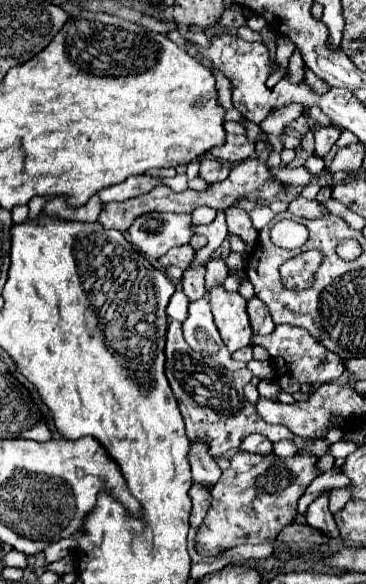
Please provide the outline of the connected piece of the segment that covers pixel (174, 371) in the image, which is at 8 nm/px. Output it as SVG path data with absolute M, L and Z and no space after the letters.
M171 321L169 329L167 329L167 347L165 347L165 355L167 355L167 365L165 365L165 373L169 379L169 385L173 389L173 395L177 397L179 409L185 417L185 425L187 425L187 437L191 441L195 439L205 439L209 441L209 453L219 459L221 455L225 455L227 451L235 451L239 449L241 441L251 435L251 433L261 433L265 435L269 441L279 441L279 439L293 439L299 451L311 451L317 457L323 457L325 453L329 453L329 441L327 439L319 439L319 441L307 441L307 439L299 439L295 437L287 427L283 425L271 425L265 423L261 419L261 415L257 415L255 403L251 403L245 395L243 395L243 387L251 381L251 371L247 367L239 369L239 371L229 371L225 367L221 367L219 363L213 363L213 359L205 359L201 353L191 351L191 347L187 345L187 341L183 339L181 333L181 323Z

